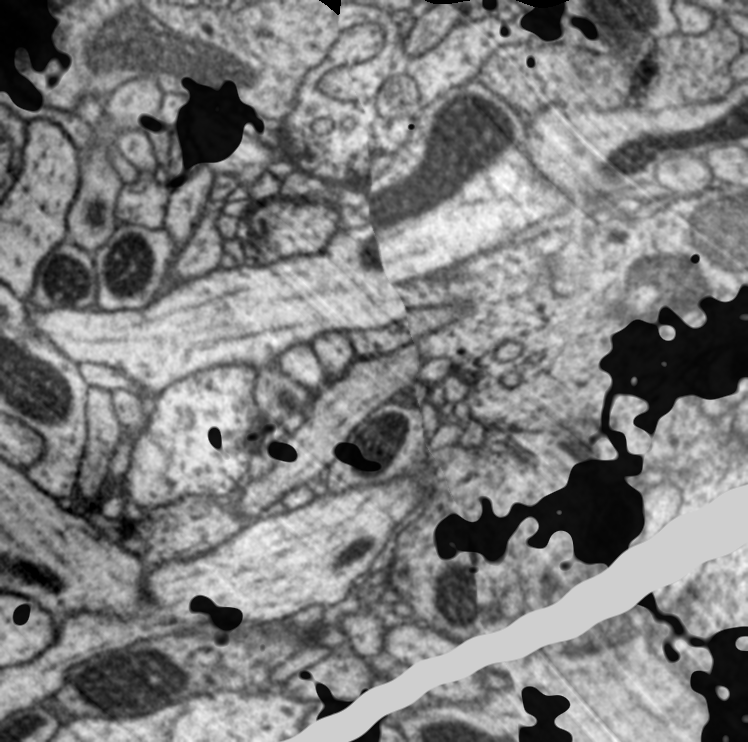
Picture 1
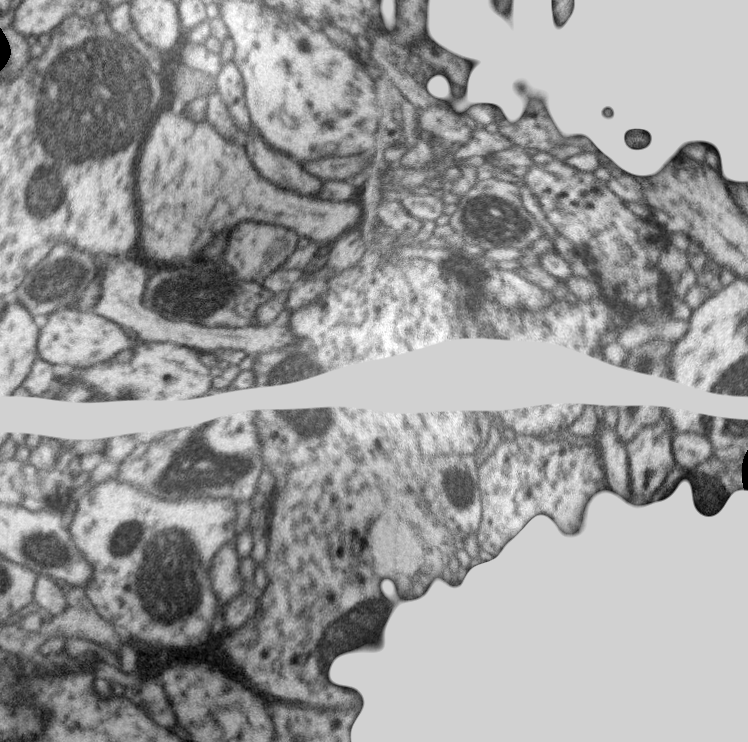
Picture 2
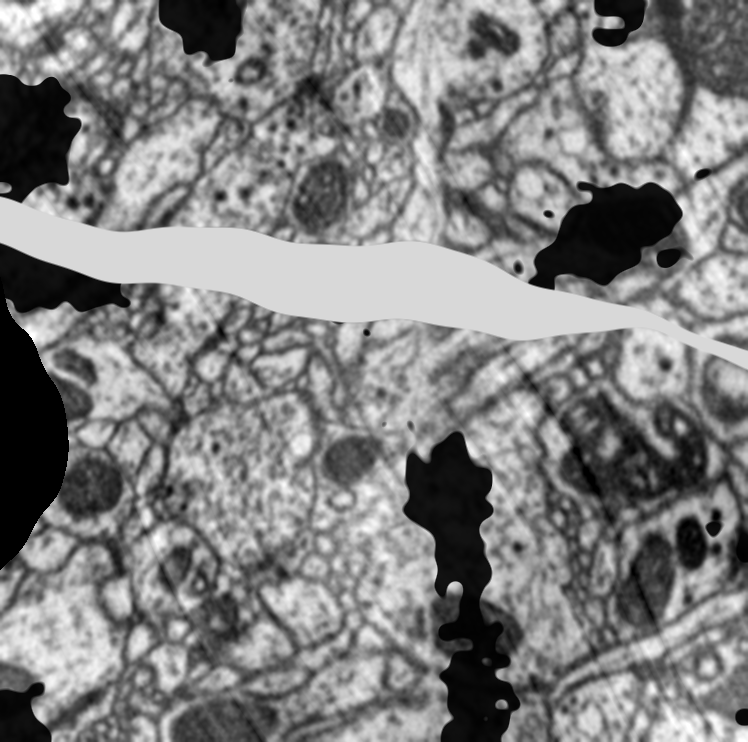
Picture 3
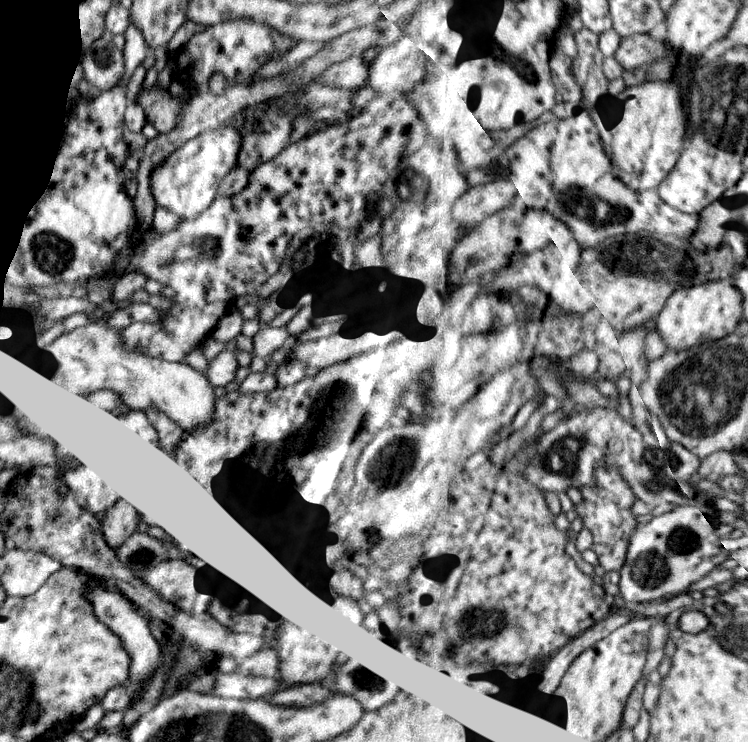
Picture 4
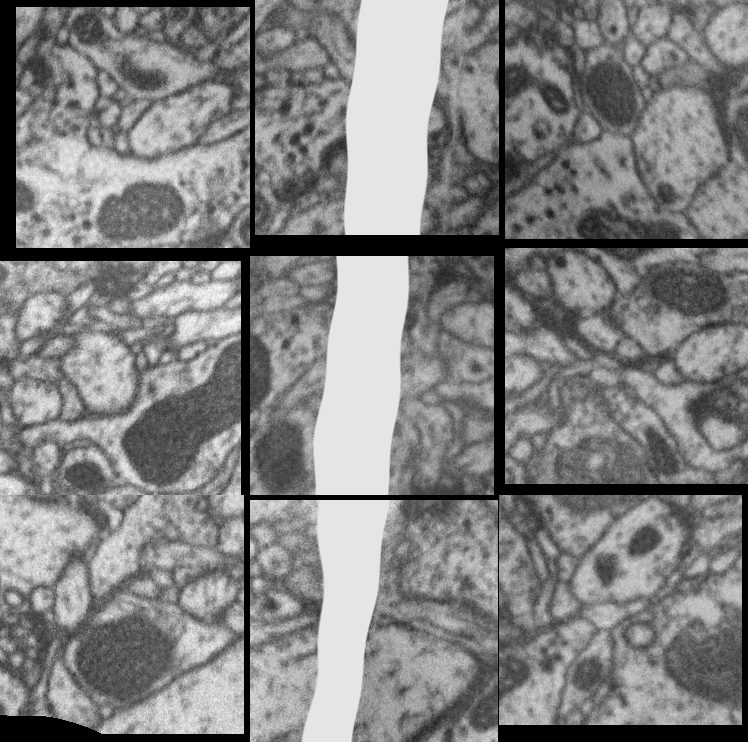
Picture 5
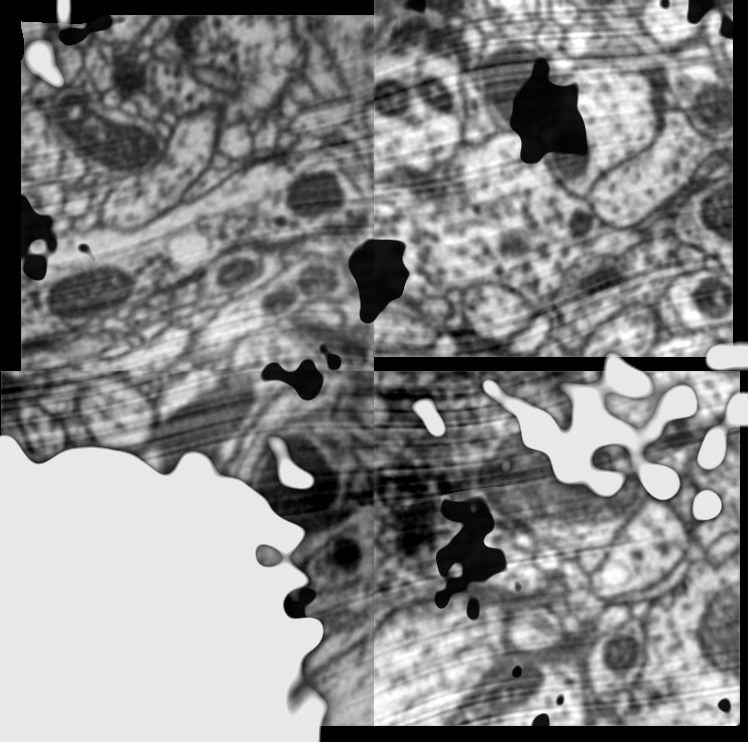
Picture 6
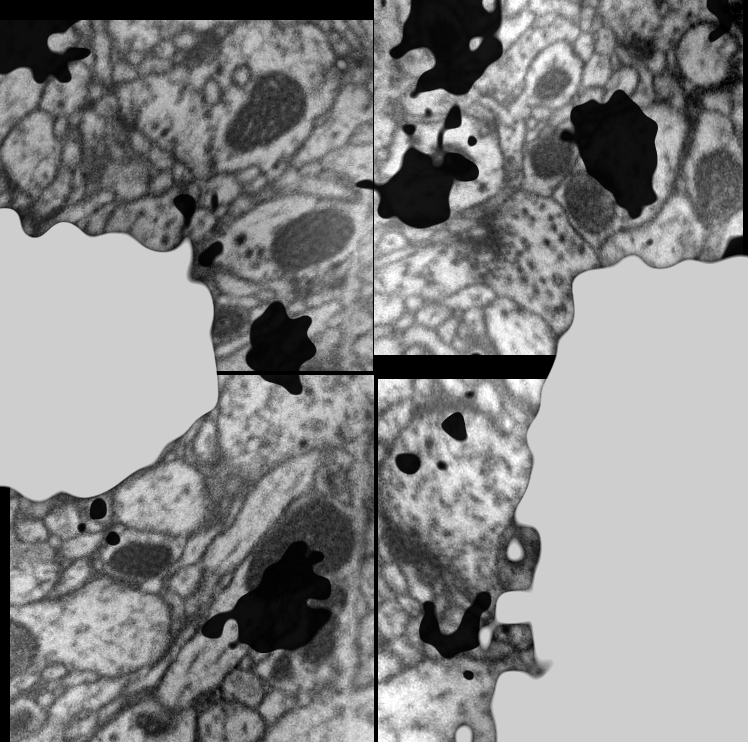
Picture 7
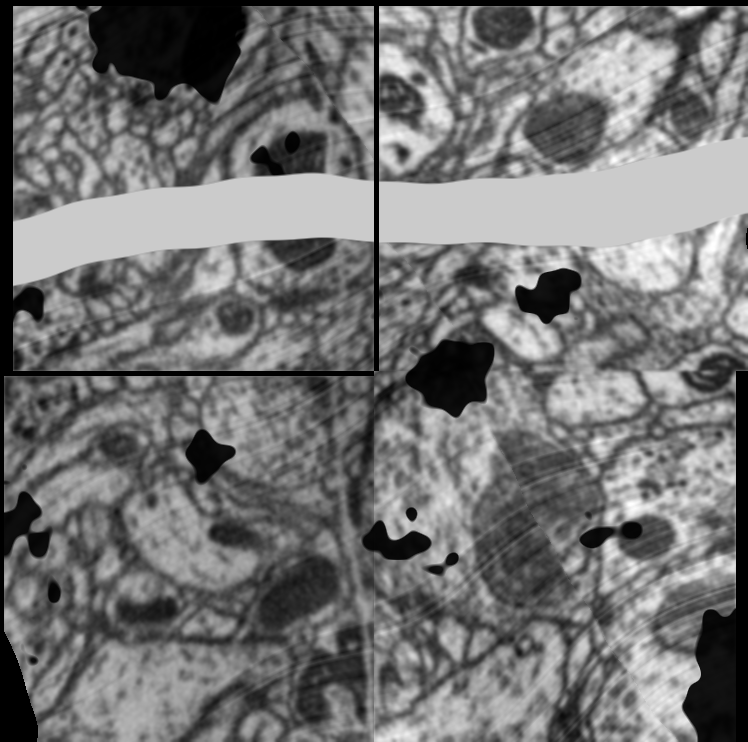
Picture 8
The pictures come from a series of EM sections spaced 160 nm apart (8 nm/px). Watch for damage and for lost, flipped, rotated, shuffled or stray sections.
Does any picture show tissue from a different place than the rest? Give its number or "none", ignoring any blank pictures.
1

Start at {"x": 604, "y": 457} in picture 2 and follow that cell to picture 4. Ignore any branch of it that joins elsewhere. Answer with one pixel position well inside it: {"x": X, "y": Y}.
{"x": 121, "y": 520}

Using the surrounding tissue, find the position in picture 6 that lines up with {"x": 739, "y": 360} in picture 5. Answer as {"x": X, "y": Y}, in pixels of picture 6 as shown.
{"x": 641, "y": 336}

